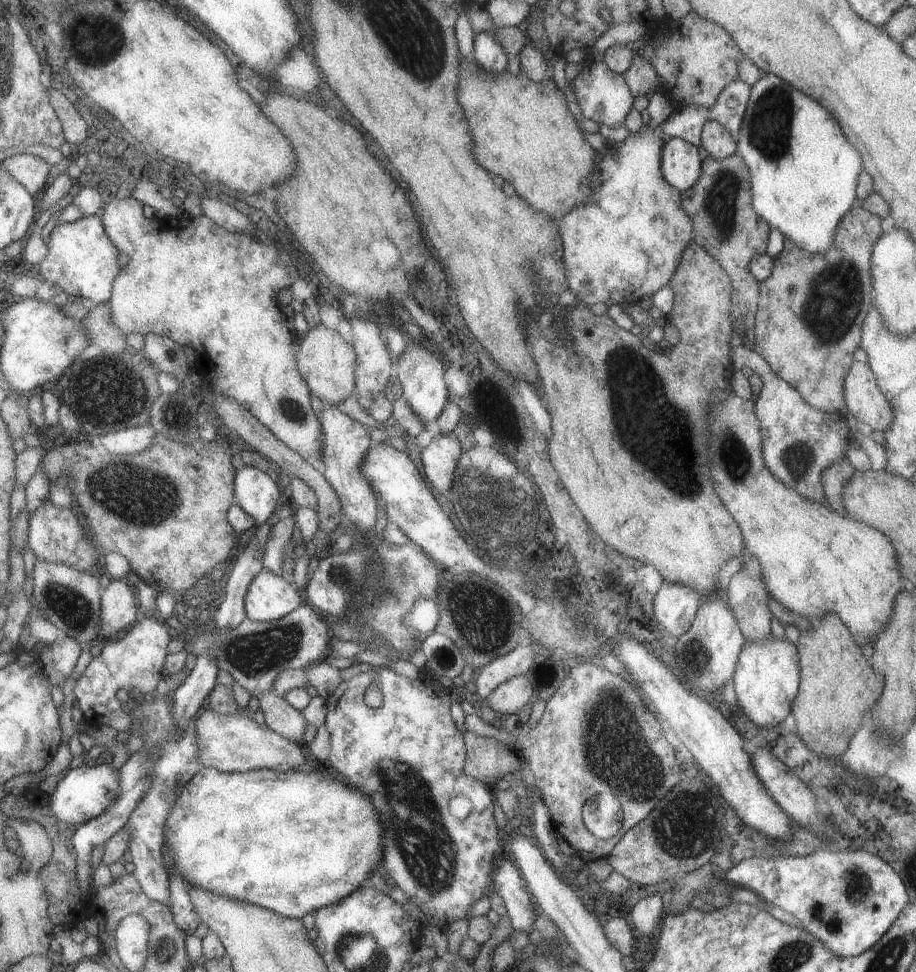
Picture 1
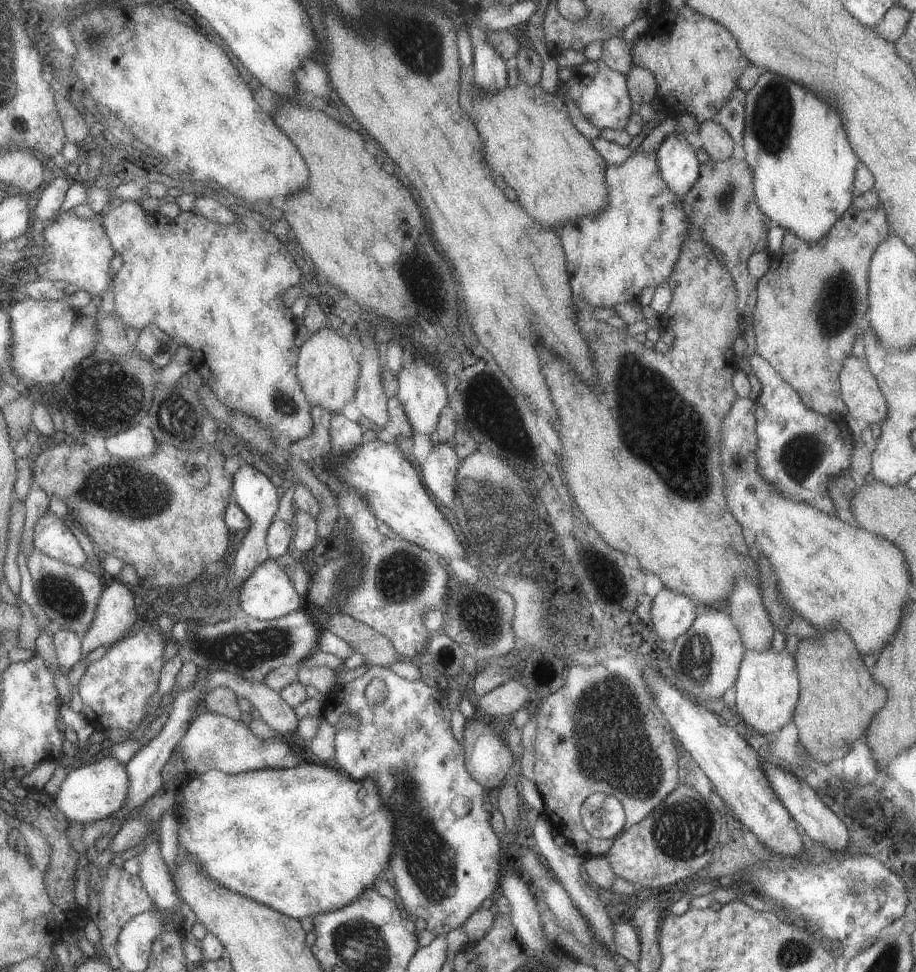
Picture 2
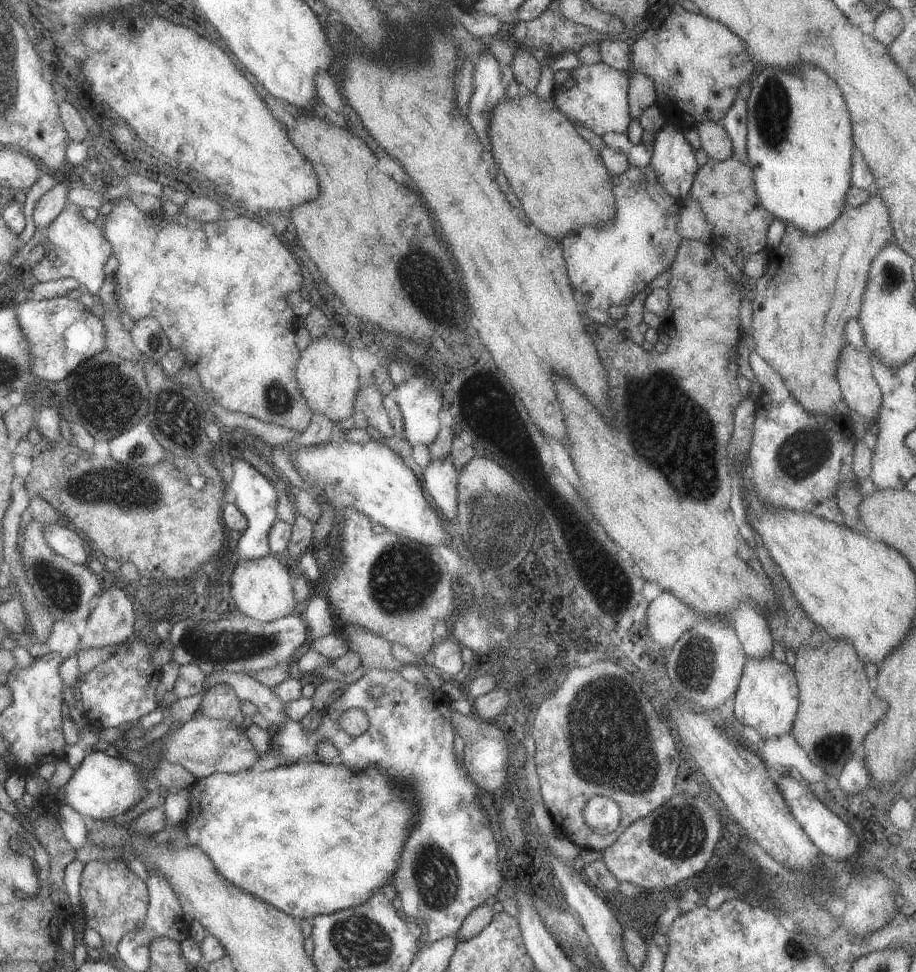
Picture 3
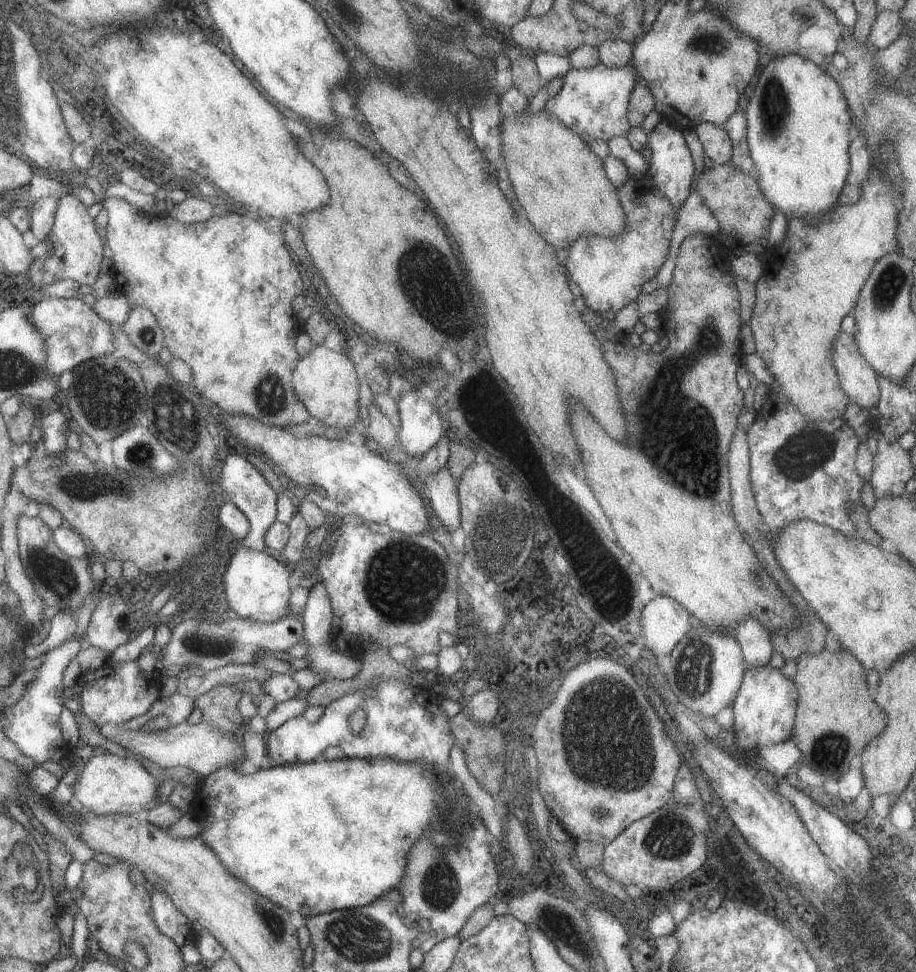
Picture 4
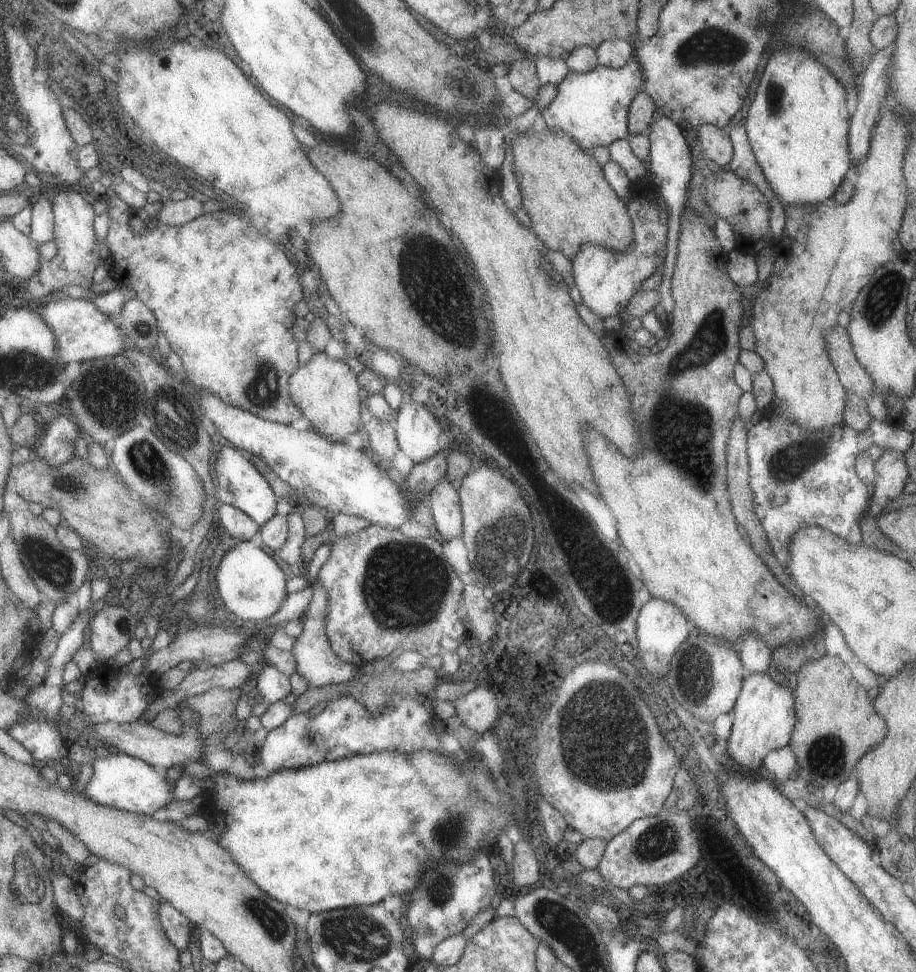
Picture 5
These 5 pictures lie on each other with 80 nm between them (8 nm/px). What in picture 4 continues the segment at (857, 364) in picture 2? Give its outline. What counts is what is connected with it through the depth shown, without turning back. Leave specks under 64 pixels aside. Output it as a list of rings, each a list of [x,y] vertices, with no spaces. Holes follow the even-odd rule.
[[[838,332],[832,352],[840,388],[851,403],[866,409],[875,405],[880,395],[878,378],[857,352],[852,336]]]

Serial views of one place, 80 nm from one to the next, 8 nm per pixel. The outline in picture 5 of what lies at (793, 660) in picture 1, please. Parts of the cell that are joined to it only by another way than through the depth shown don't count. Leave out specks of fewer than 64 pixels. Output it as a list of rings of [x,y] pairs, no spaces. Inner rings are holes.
[[[745,673],[741,688],[733,705],[730,735],[726,740],[727,754],[745,770],[762,771],[765,755],[772,750],[788,746],[794,727],[794,700],[787,684],[777,685],[767,673]]]

